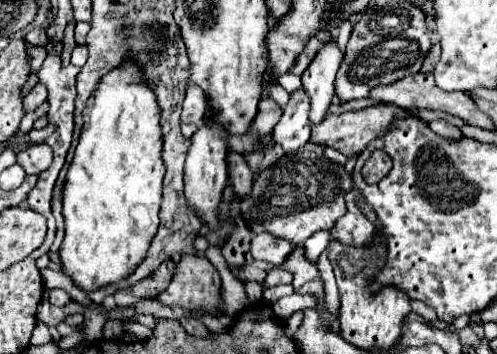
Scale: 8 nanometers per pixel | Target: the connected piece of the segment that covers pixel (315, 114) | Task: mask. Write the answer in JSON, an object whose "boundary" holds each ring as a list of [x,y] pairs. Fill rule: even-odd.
{"boundary":[[[331,39],[329,43],[325,43],[325,47],[321,47],[313,63],[303,73],[303,87],[311,97],[311,123],[319,123],[327,115],[327,109],[335,95],[333,81],[341,61],[343,51],[337,47],[337,41]]]}

